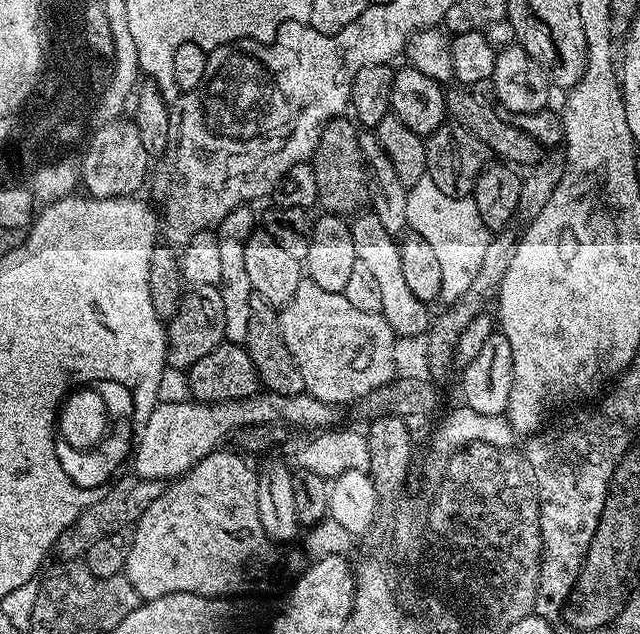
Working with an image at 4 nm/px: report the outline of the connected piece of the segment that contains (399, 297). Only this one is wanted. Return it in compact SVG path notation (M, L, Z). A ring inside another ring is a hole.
M360 211L350 218L351 234L353 235L353 251L356 258L365 260L374 278L378 280L382 294L382 315L391 324L391 329L399 337L426 334L432 320L427 314L428 302L417 299L409 286L405 284L405 275L401 271L401 255L396 238L385 231L381 220L372 211Z

